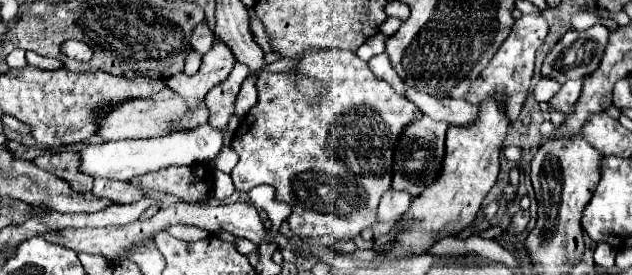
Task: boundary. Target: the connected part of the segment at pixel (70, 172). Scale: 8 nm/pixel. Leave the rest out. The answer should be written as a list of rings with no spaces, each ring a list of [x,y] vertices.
[[[63,151],[57,155],[39,155],[35,165],[43,171],[49,171],[61,179],[65,179],[77,193],[89,193],[93,187],[93,177],[85,175],[81,167],[81,159],[73,151]]]

